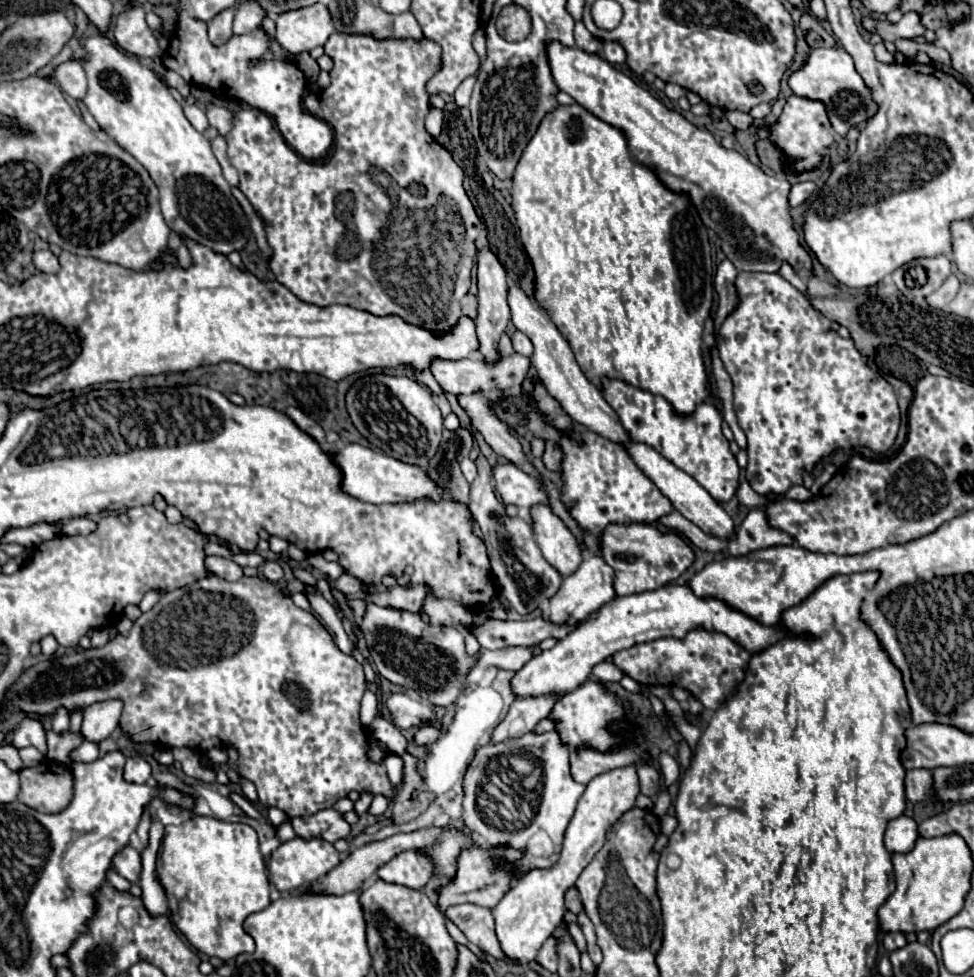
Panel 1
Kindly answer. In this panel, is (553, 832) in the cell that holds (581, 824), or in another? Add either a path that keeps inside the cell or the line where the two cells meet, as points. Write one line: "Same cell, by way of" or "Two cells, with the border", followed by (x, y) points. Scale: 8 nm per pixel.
Two cells, with the border (512, 881), (525, 877), (534, 869), (549, 869), (556, 865), (562, 852), (566, 829), (573, 819), (578, 801), (586, 790), (586, 785)

